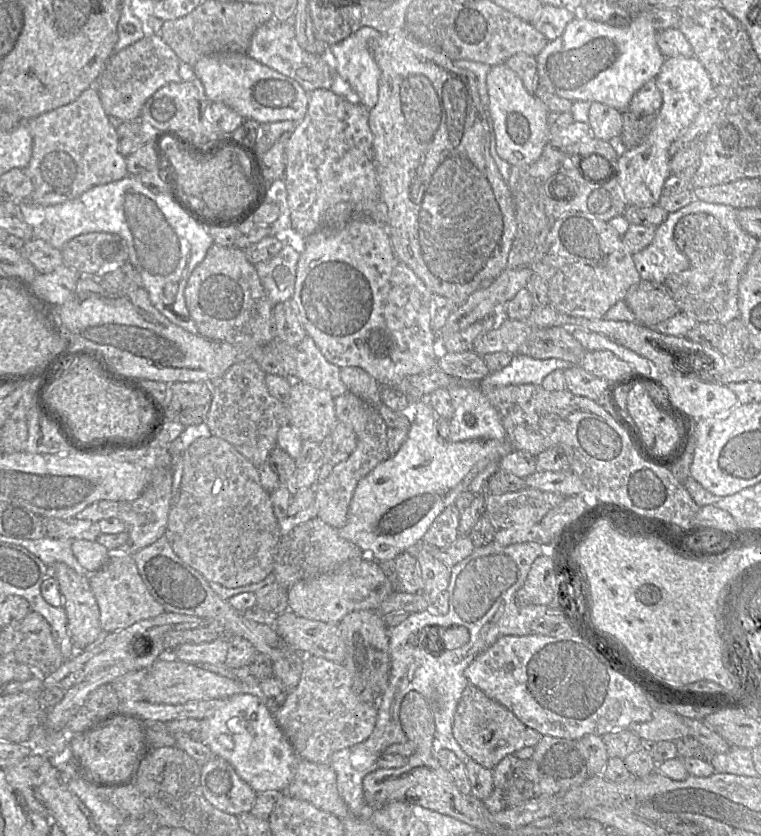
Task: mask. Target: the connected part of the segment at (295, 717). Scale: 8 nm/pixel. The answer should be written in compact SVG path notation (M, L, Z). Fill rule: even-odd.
M303 655L299 683L295 689L287 692L284 704L277 706L273 701L268 700L269 711L299 759L319 764L331 764L331 758L335 752L365 741L373 732L377 720L377 709L357 698L352 690L352 678L344 663L313 655Z

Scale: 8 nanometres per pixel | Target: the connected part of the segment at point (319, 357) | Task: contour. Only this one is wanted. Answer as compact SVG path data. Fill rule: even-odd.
M307 335L295 346L295 359L296 368L293 380L328 391L333 398L348 392L340 378L341 368L324 357L312 337Z

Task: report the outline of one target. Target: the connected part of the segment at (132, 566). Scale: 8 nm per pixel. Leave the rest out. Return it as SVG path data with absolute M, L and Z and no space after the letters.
M111 554L101 569L89 576L89 583L97 601L100 626L104 634L120 631L138 621L154 618L165 612L145 585L133 555Z

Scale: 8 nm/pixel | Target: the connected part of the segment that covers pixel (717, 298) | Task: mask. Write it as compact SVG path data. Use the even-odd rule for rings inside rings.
M706 213L682 217L674 228L674 239L688 260L689 267L671 274L664 282L680 312L697 322L716 322L723 311L727 294L730 247L727 234L718 220Z

